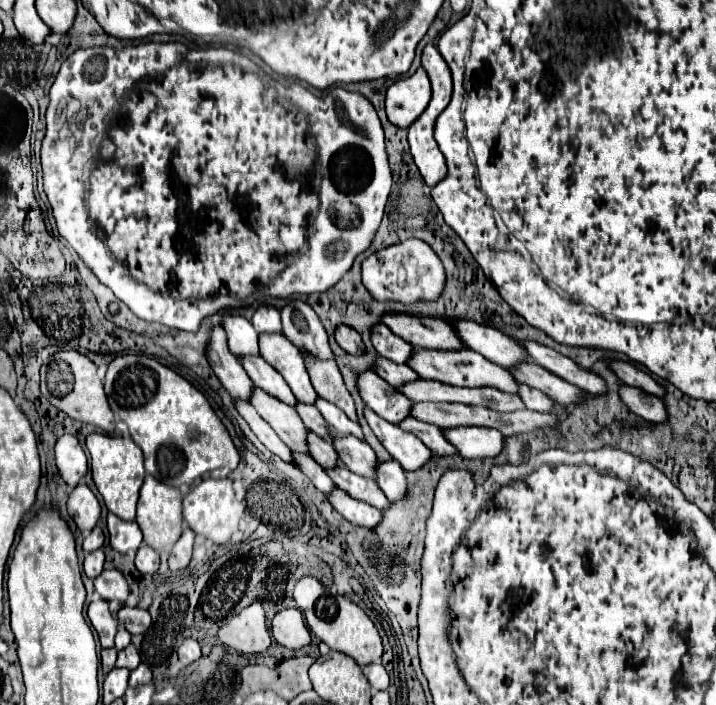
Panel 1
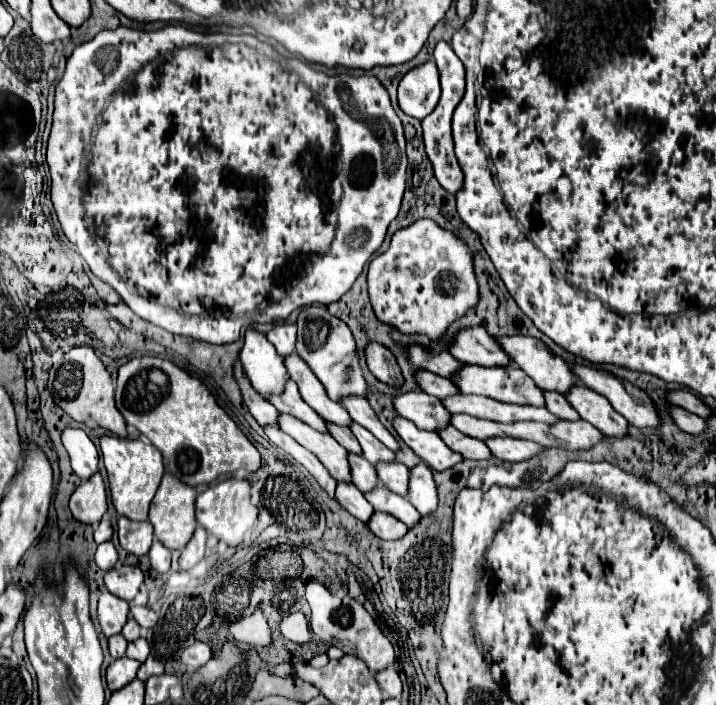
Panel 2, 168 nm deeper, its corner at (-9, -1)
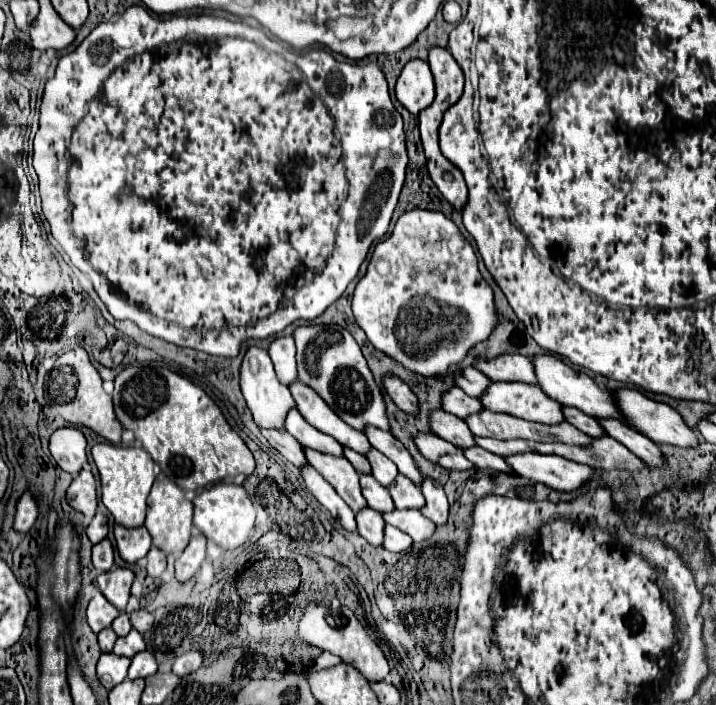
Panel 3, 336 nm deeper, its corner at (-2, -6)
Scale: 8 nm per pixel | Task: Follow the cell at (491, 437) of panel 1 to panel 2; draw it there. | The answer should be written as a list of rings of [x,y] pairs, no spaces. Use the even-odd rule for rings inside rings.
[[[496,437],[492,441],[486,441],[488,447],[492,447],[492,455],[502,459],[502,461],[510,461],[510,463],[520,463],[520,461],[528,461],[534,455],[542,453],[544,447],[532,441],[524,441],[524,439],[508,439],[508,437]]]

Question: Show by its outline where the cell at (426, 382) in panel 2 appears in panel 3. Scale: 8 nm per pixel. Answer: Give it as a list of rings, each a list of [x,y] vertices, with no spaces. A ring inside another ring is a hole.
[[[453,386],[453,388],[449,388],[447,394],[441,398],[441,408],[443,408],[445,412],[451,412],[451,414],[459,416],[459,418],[467,418],[469,414],[479,412],[483,406],[481,406],[481,402],[479,402],[477,398],[471,398],[471,396],[467,396],[461,388]]]

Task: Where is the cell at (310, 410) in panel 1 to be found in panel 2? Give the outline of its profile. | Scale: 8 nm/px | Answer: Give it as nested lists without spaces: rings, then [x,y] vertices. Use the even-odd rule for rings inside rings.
[[[328,423],[328,429],[330,429],[330,435],[332,435],[342,447],[346,447],[350,453],[362,455],[362,447],[360,447],[360,443],[356,441],[356,437],[352,435],[352,431],[350,431],[348,427],[340,427],[340,425]]]

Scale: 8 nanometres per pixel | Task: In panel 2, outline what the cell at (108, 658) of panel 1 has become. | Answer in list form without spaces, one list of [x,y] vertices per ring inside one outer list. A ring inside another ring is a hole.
[[[122,633],[108,637],[108,651],[110,651],[112,659],[122,657],[122,655],[124,655],[124,651],[126,651],[126,645],[128,645],[128,641],[124,639],[124,635],[122,635]]]

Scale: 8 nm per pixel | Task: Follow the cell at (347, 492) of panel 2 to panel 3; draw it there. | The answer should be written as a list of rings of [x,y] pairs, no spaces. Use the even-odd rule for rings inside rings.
[[[367,508],[367,510],[359,510],[355,514],[355,522],[357,522],[357,534],[361,534],[369,544],[373,546],[381,546],[383,540],[383,518],[379,512]]]

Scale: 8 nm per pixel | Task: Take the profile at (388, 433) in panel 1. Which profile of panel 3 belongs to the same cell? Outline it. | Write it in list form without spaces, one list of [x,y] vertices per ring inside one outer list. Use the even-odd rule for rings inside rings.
[[[417,434],[413,436],[417,450],[423,458],[427,458],[433,464],[439,464],[447,470],[469,470],[473,464],[463,456],[461,448],[455,448],[453,444],[433,436],[433,434]]]

